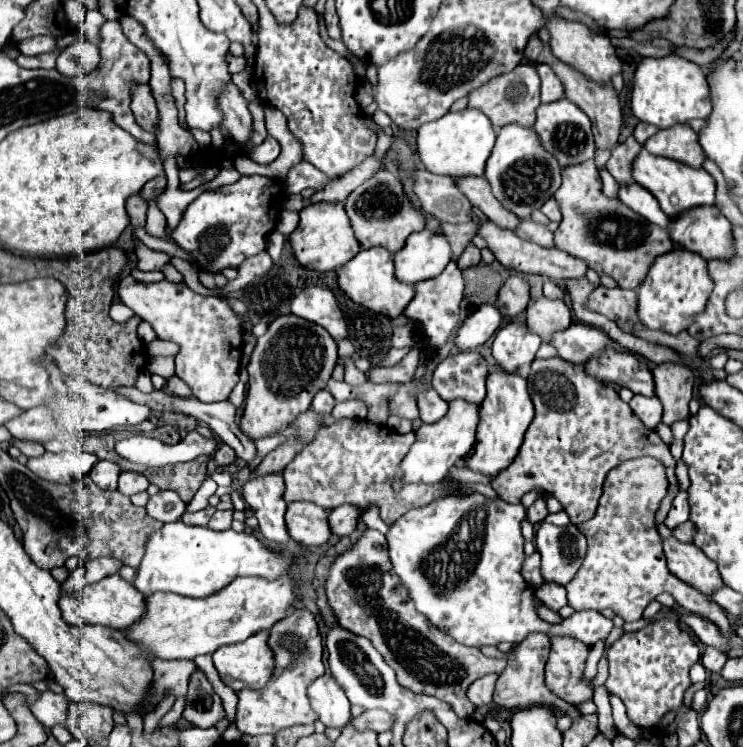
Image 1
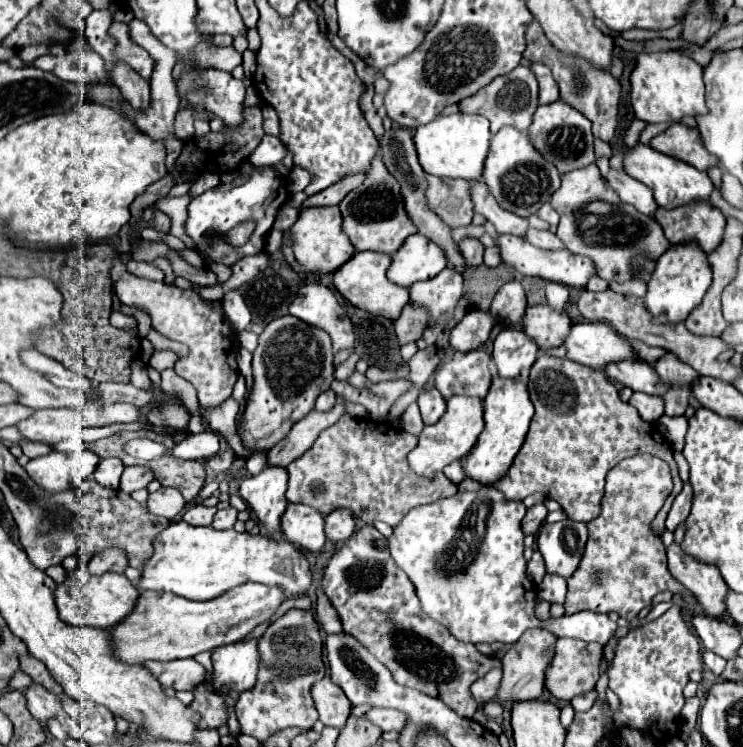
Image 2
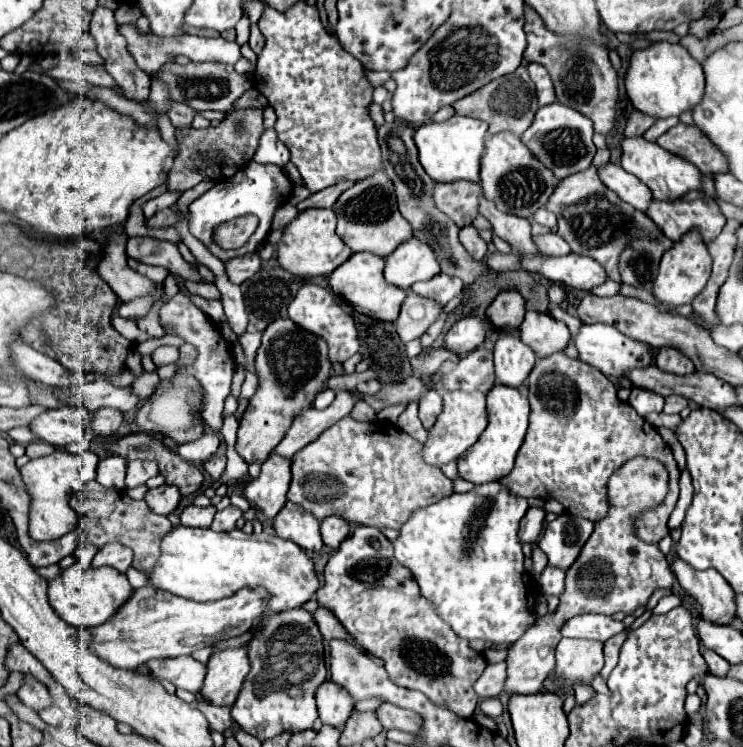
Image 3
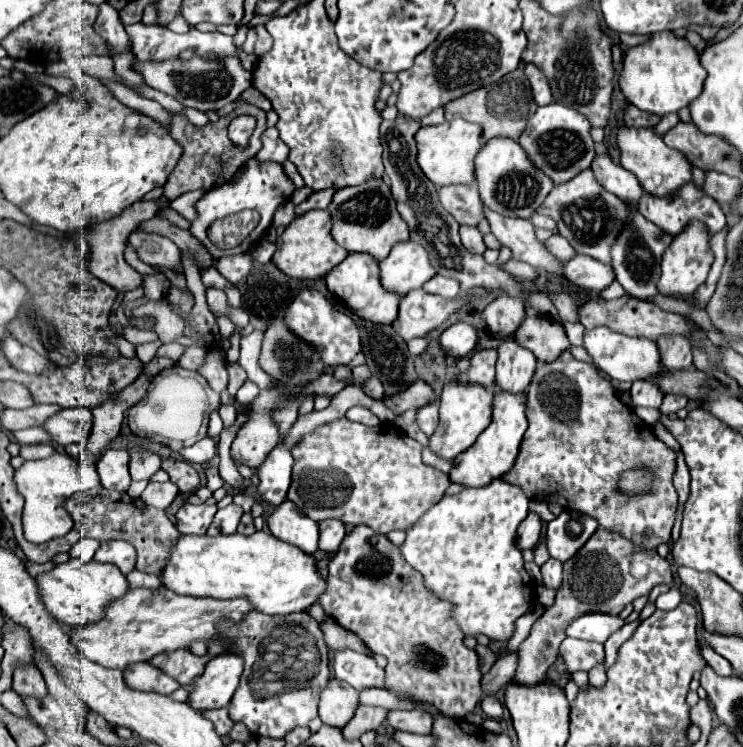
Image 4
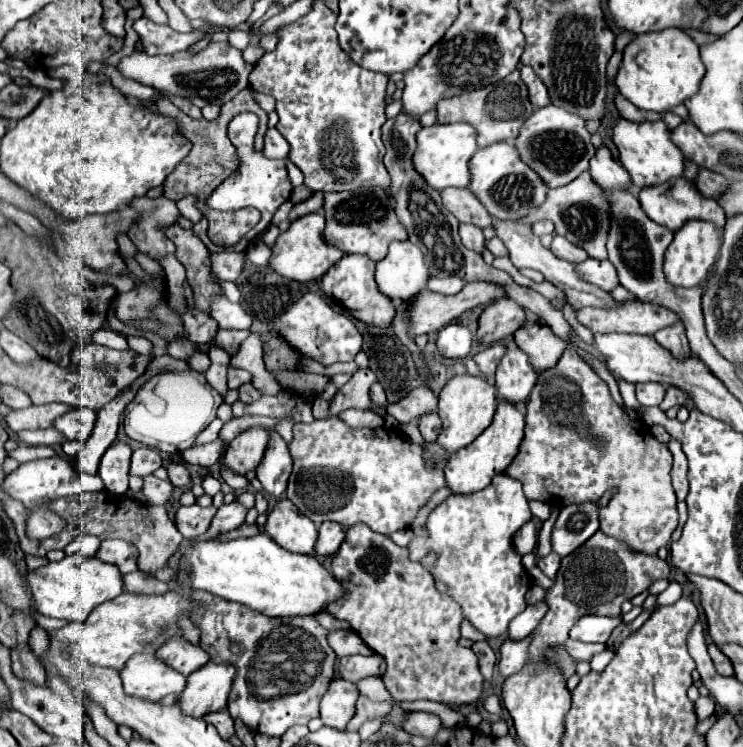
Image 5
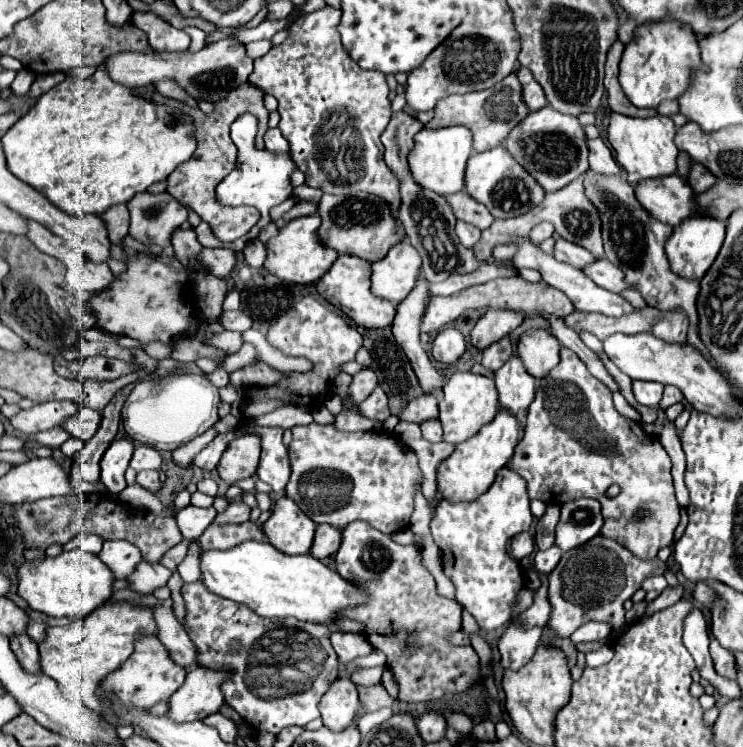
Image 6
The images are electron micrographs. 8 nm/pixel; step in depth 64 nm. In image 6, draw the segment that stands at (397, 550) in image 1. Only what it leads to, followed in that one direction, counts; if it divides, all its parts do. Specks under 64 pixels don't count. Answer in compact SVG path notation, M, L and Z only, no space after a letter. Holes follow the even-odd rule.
M506 466L498 472L494 484L488 488L488 492L482 494L478 500L458 502L458 504L450 504L450 502L442 500L440 506L436 508L436 516L430 522L430 530L432 530L434 542L442 550L444 574L456 586L456 600L476 618L478 626L484 630L496 630L496 628L508 624L512 618L510 616L512 602L514 602L516 592L520 588L524 588L524 576L522 576L520 564L508 556L506 544L512 536L528 530L532 520L534 520L534 516L530 514L530 498L526 492L526 480L520 474L510 472L510 468L506 468ZM588 622L584 626L580 626L570 638L572 642L594 642L594 640L602 640L608 638L612 626L604 624L604 622Z

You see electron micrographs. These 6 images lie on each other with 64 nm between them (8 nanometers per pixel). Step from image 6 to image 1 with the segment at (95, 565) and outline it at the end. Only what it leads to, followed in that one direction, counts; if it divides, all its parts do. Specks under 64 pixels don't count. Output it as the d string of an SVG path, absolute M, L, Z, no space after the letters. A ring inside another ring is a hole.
M120 574L106 576L96 584L86 584L80 592L76 592L76 596L64 596L64 592L62 592L58 606L60 606L62 618L68 624L74 624L74 626L100 624L100 626L108 626L108 628L114 628L114 630L128 628L146 610L144 596L140 592L136 592L136 588L130 582L126 582Z

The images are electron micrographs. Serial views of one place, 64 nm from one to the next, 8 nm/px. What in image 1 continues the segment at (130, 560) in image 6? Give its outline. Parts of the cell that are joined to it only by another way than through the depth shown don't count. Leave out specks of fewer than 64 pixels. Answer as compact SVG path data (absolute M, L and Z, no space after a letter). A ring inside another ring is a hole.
M102 556L102 558L88 560L88 564L86 564L86 570L88 570L86 580L88 580L88 584L98 582L98 580L106 578L108 574L116 574L120 568L122 568L120 560L112 560L112 556Z

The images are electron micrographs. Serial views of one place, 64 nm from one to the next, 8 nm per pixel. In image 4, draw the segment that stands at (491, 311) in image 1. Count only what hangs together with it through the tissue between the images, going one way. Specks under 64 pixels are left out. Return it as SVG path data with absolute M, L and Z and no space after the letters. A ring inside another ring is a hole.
M456 322L440 334L442 350L454 358L468 356L476 346L476 342L478 342L478 332L472 324L466 324L466 322Z

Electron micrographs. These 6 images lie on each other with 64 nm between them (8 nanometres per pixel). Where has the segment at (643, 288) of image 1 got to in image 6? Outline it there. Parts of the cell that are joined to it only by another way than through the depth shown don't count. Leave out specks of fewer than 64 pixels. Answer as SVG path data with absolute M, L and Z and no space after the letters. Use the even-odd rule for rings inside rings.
M690 216L688 220L684 220L684 224L678 224L672 230L672 236L668 236L668 244L664 246L672 272L690 280L692 278L700 280L718 256L724 242L724 232L726 232L726 224L710 216Z

